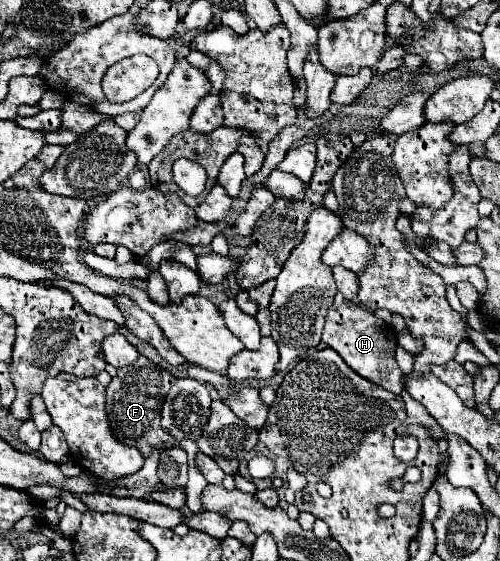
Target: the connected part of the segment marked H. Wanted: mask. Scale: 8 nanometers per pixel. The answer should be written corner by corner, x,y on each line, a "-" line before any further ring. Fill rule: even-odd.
339,292
335,294
335,300
327,312
323,338
321,342
329,348
333,348
351,370
361,374
363,378
375,382
377,386
391,390
393,394
401,396
401,368
395,362
395,348
397,348
397,332
391,324
375,318
375,314
367,308
363,308
357,302
345,300

